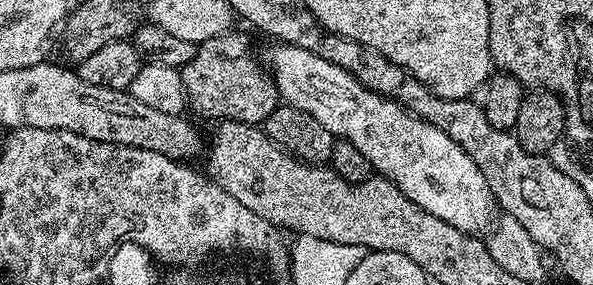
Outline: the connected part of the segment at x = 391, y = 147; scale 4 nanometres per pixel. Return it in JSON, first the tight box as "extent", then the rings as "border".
{"extent":[264,42,496,236],"border":[[[279,42],[271,47],[264,62],[274,78],[278,97],[285,105],[300,108],[300,112],[308,112],[312,120],[320,120],[320,124],[324,124],[324,128],[328,128],[335,139],[356,144],[356,148],[364,152],[371,167],[381,177],[394,182],[396,188],[400,188],[400,192],[404,192],[404,196],[412,200],[412,204],[420,204],[424,212],[440,216],[440,220],[452,224],[452,228],[460,228],[460,232],[465,234],[482,236],[493,227],[496,221],[496,195],[490,191],[490,186],[484,180],[480,168],[476,168],[472,156],[468,156],[468,152],[464,152],[460,144],[456,144],[456,140],[452,140],[447,134],[440,132],[440,128],[428,124],[423,118],[416,117],[394,99],[364,88],[364,84],[344,72],[344,68],[336,68],[336,64],[328,64],[328,60],[287,42]]]}

